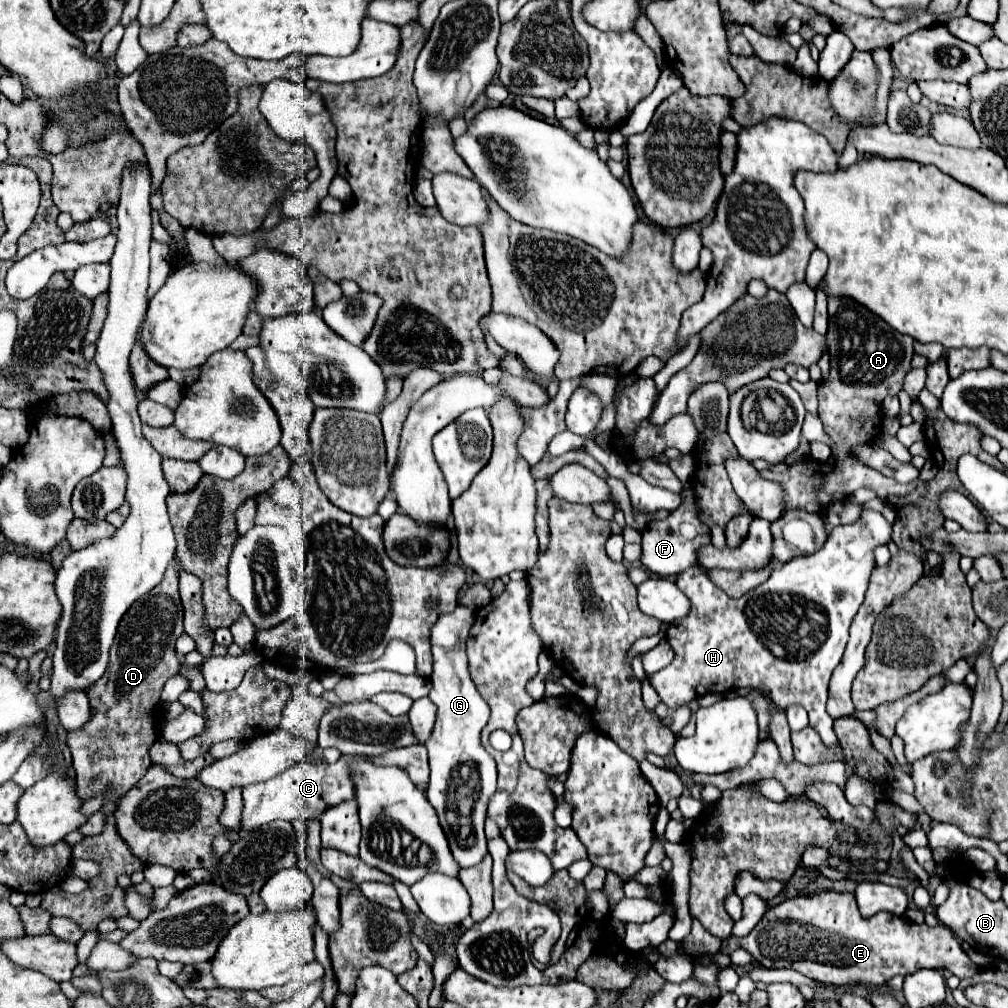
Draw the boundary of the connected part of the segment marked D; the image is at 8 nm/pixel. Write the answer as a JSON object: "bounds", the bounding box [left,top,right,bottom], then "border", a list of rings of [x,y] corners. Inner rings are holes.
{"bounds":[67,565,183,803],"border":[[[171,565],[163,581],[127,609],[109,651],[107,671],[87,689],[91,717],[83,727],[67,733],[77,773],[77,793],[83,801],[99,795],[105,797],[105,803],[119,801],[151,767],[149,747],[159,739],[159,731],[155,731],[145,711],[151,709],[161,715],[159,693],[165,681],[179,671],[175,639],[183,633],[183,607],[177,583],[179,575]]]}

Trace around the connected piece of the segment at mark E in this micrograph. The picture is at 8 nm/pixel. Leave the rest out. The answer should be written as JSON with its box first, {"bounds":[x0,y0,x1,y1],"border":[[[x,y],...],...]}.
{"bounds":[721,891,977,985],"border":[[[821,891],[815,895],[801,895],[795,899],[787,899],[775,907],[769,907],[763,919],[755,925],[755,929],[745,937],[729,937],[721,945],[723,955],[731,955],[735,949],[749,951],[759,965],[767,969],[795,969],[809,979],[821,981],[825,985],[847,985],[847,983],[863,983],[863,985],[885,985],[895,975],[909,975],[919,969],[947,969],[959,979],[969,979],[977,973],[977,967],[969,959],[969,955],[961,949],[955,935],[945,927],[927,927],[911,923],[893,913],[877,913],[865,919],[859,913],[855,895],[851,893],[835,893]]]}

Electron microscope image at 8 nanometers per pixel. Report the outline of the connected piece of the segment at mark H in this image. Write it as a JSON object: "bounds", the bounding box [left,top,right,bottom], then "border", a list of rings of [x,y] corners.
{"bounds":[651,511,891,751],"border":[[[865,511],[861,515],[861,523],[865,523],[867,529],[833,529],[819,551],[793,557],[791,561],[775,567],[765,583],[739,599],[729,599],[719,587],[715,587],[715,583],[707,577],[707,571],[703,571],[699,565],[691,565],[689,569],[681,571],[675,583],[691,601],[691,611],[683,619],[667,623],[665,637],[675,643],[675,659],[669,667],[651,675],[651,685],[659,693],[661,701],[667,707],[679,707],[705,693],[723,695],[739,687],[763,687],[775,699],[775,703],[779,703],[779,707],[787,709],[795,703],[803,705],[809,713],[809,725],[821,735],[823,745],[835,751],[839,741],[833,731],[833,719],[825,711],[829,677],[843,657],[851,619],[863,603],[867,579],[875,565],[871,551],[891,539],[891,525],[879,511]]]}

